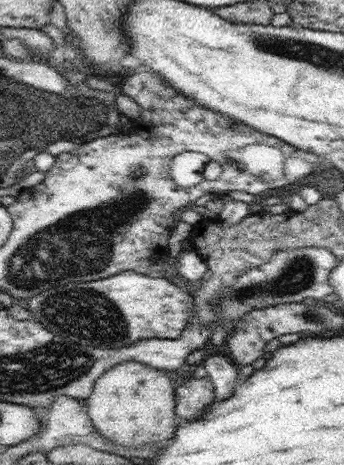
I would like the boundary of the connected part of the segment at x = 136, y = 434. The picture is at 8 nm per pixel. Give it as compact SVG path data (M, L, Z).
M128 361L122 364L118 364L108 369L94 384L93 391L85 402L85 407L87 409L88 416L90 421L92 421L95 429L100 432L100 434L112 442L117 442L118 446L125 446L128 448L138 448L138 446L146 446L146 444L154 444L154 442L160 442L160 440L170 440L174 438L176 430L178 430L178 424L176 424L176 393L175 389L172 387L172 382L169 377L169 374L166 371L158 370L158 368L150 368L146 364L140 364L140 362Z

